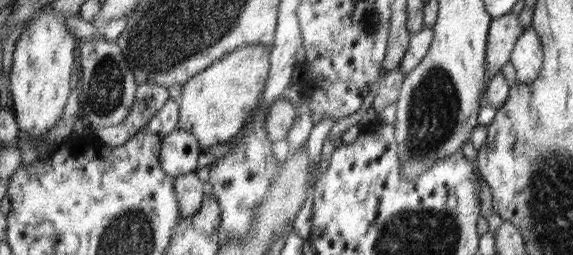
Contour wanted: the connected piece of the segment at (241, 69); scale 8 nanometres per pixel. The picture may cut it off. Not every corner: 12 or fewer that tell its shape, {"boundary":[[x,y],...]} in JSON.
{"boundary":[[242,46],[182,87],[178,129],[229,143],[258,108],[271,48]]}

